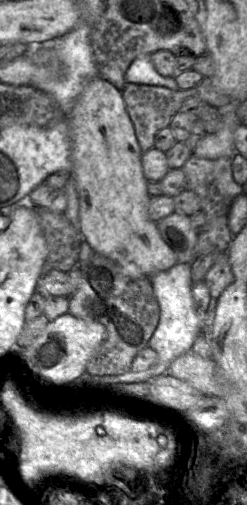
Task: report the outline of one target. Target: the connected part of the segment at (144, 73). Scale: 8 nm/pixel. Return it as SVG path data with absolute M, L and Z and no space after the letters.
M150 54L136 58L125 74L126 84L142 84L180 90L175 78L165 77L158 73Z

